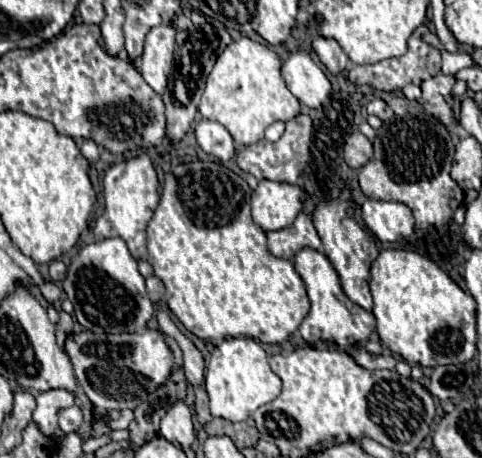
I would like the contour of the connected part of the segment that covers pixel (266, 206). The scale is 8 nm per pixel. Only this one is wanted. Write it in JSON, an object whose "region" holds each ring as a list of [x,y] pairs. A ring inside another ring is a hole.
{"region":[[[261,180],[259,186],[255,188],[251,196],[251,214],[253,222],[261,226],[265,232],[269,230],[281,230],[283,226],[291,226],[295,220],[295,214],[301,212],[301,188],[293,184],[283,184],[283,182],[273,182],[273,180]]]}

